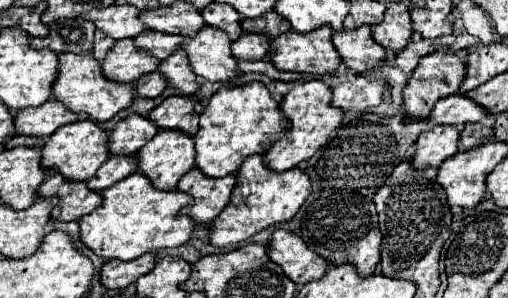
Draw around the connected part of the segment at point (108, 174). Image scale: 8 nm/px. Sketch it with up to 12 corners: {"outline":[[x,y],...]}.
{"outline":[[109,156],[87,188],[101,192],[133,174],[135,156]]}

